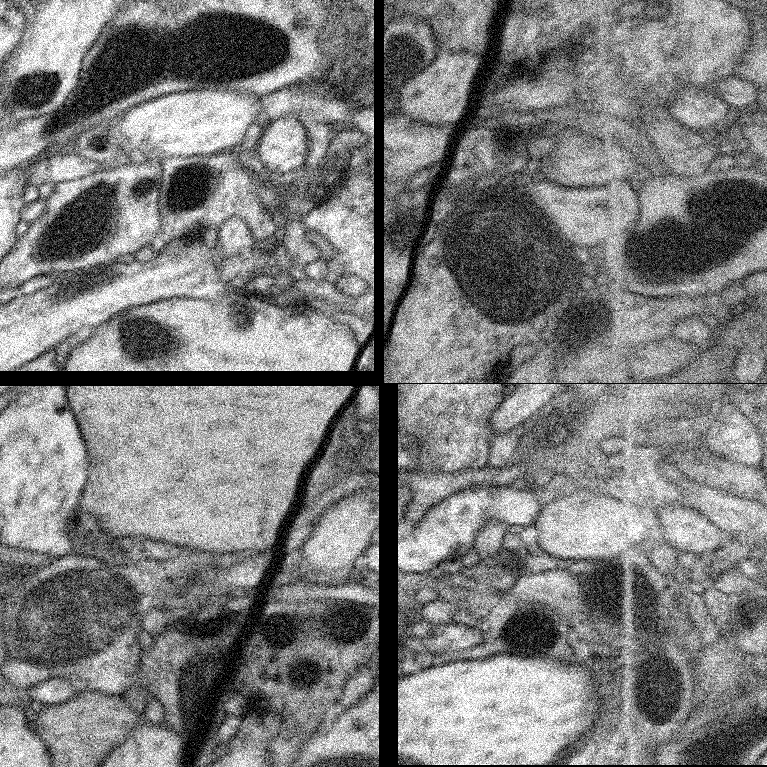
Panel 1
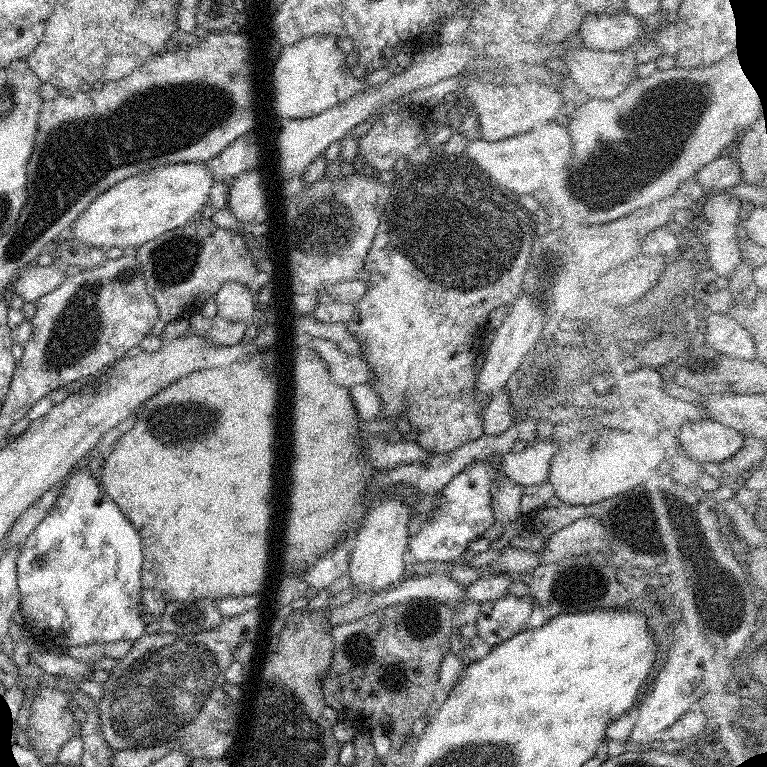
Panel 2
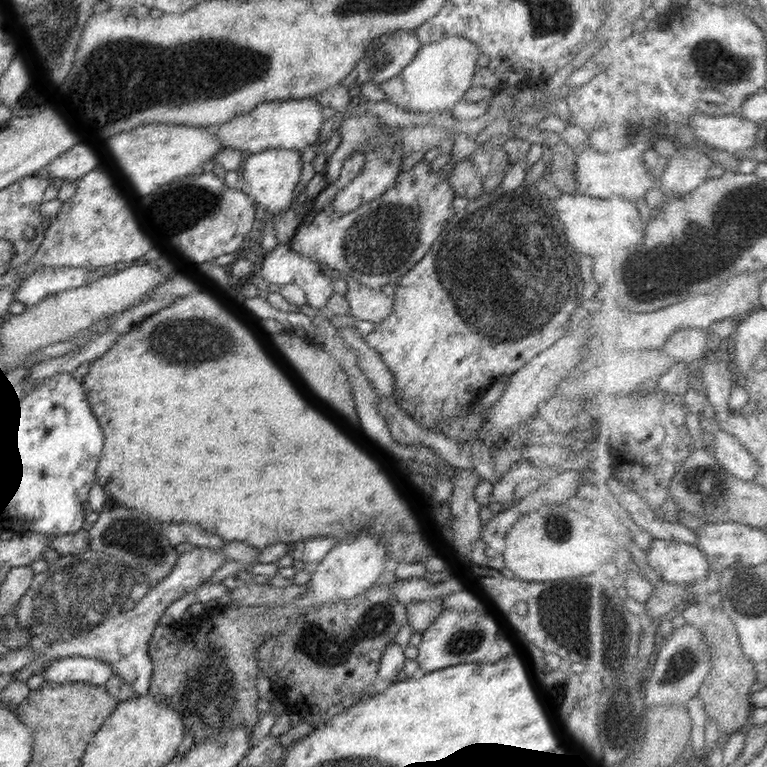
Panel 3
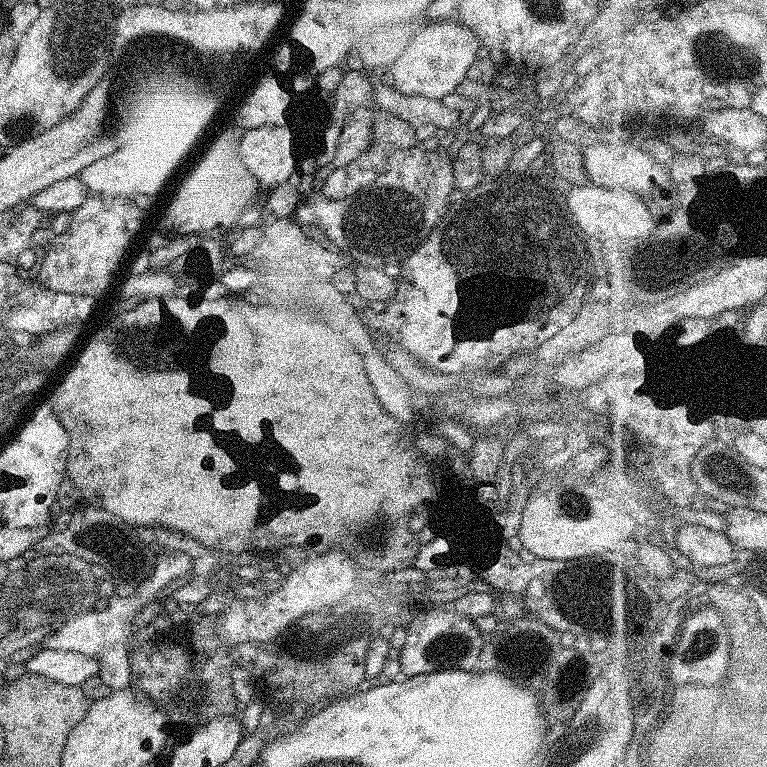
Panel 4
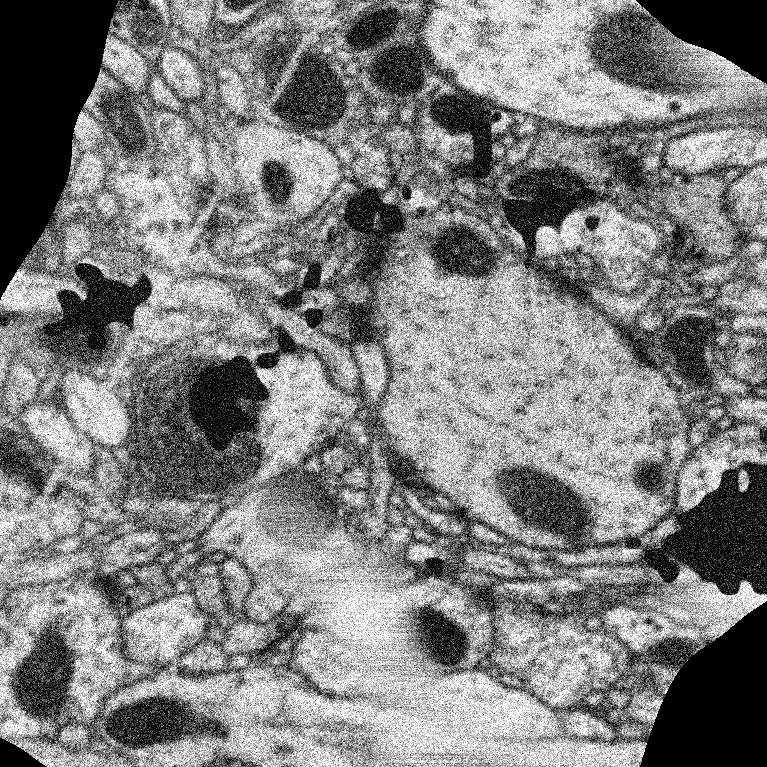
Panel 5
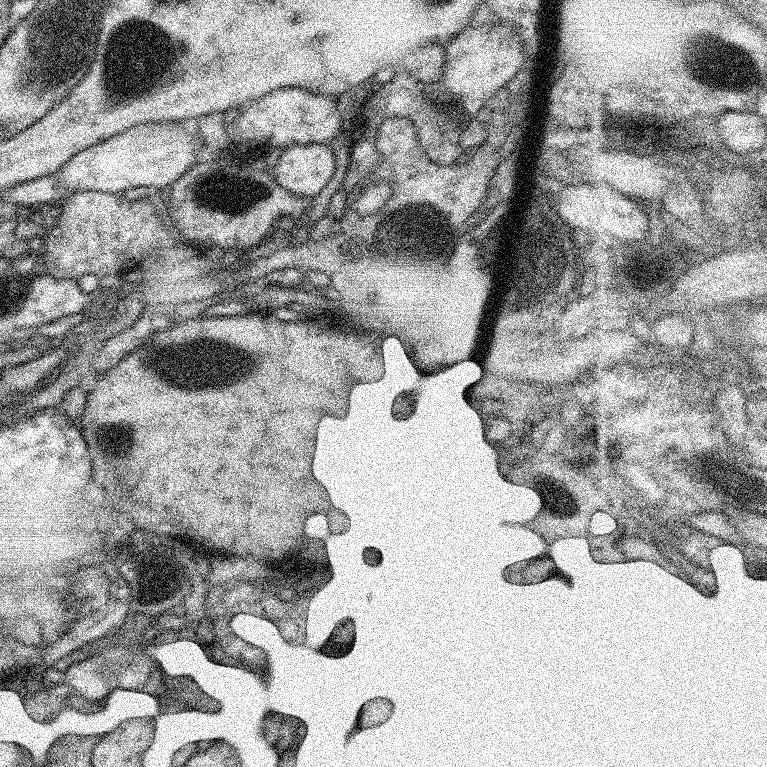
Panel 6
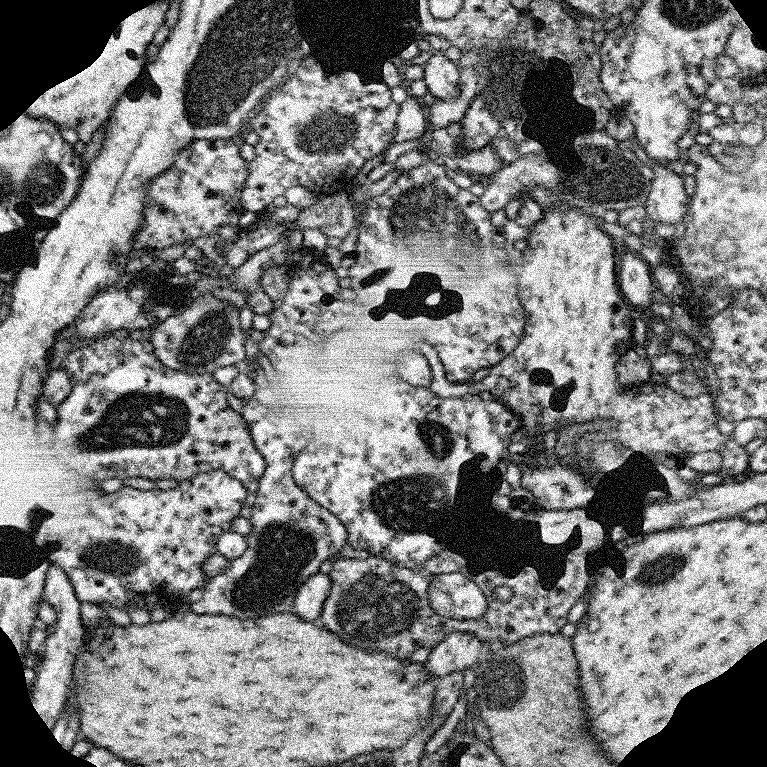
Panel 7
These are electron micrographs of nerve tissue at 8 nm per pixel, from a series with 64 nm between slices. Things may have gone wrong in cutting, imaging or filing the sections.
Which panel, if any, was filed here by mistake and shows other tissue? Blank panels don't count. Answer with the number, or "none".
7

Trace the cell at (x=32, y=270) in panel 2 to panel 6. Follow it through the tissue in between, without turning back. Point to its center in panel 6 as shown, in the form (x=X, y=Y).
(x=44, y=191)

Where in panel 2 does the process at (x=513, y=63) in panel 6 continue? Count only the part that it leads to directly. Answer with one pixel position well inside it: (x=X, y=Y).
(x=312, y=76)

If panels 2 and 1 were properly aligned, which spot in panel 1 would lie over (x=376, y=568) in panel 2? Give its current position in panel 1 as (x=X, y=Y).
(x=325, y=563)

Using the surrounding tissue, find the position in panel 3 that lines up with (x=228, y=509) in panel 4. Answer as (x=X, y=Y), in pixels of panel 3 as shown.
(x=251, y=505)

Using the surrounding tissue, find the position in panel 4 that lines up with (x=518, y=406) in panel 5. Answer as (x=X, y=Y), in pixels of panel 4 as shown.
(x=244, y=423)

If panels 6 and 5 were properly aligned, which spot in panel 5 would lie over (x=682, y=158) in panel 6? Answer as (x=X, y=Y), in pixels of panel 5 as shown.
(x=0, y=417)

